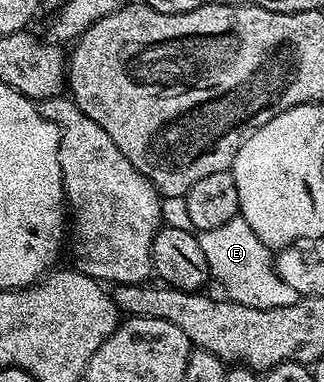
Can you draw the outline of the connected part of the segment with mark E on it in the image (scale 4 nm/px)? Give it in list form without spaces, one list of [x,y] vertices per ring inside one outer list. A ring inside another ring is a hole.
[[[240,216],[215,229],[199,232],[198,237],[202,253],[206,256],[209,274],[220,281],[225,289],[223,292],[233,303],[248,308],[272,309],[285,308],[301,299],[298,291],[287,285],[277,273],[271,248],[257,237],[254,229]]]

